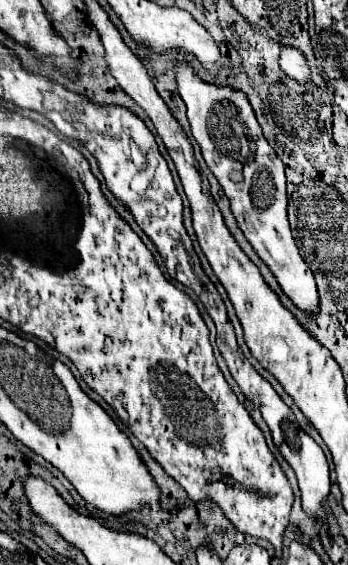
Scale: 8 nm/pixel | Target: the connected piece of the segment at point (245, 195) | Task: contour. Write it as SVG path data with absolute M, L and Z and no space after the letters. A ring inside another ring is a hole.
M180 61L176 67L176 79L180 97L188 107L192 135L202 149L208 169L214 173L224 195L228 197L238 227L260 259L268 265L284 295L288 295L288 299L306 315L316 315L320 311L316 281L298 253L286 217L284 165L264 139L246 95L242 91L204 83L184 61Z

